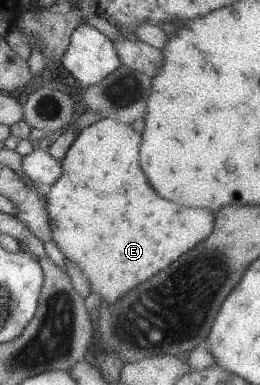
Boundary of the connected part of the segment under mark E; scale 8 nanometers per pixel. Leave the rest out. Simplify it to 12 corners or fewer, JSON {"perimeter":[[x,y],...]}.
{"perimeter":[[93,118],[45,193],[52,240],[115,303],[211,235],[131,124]]}

